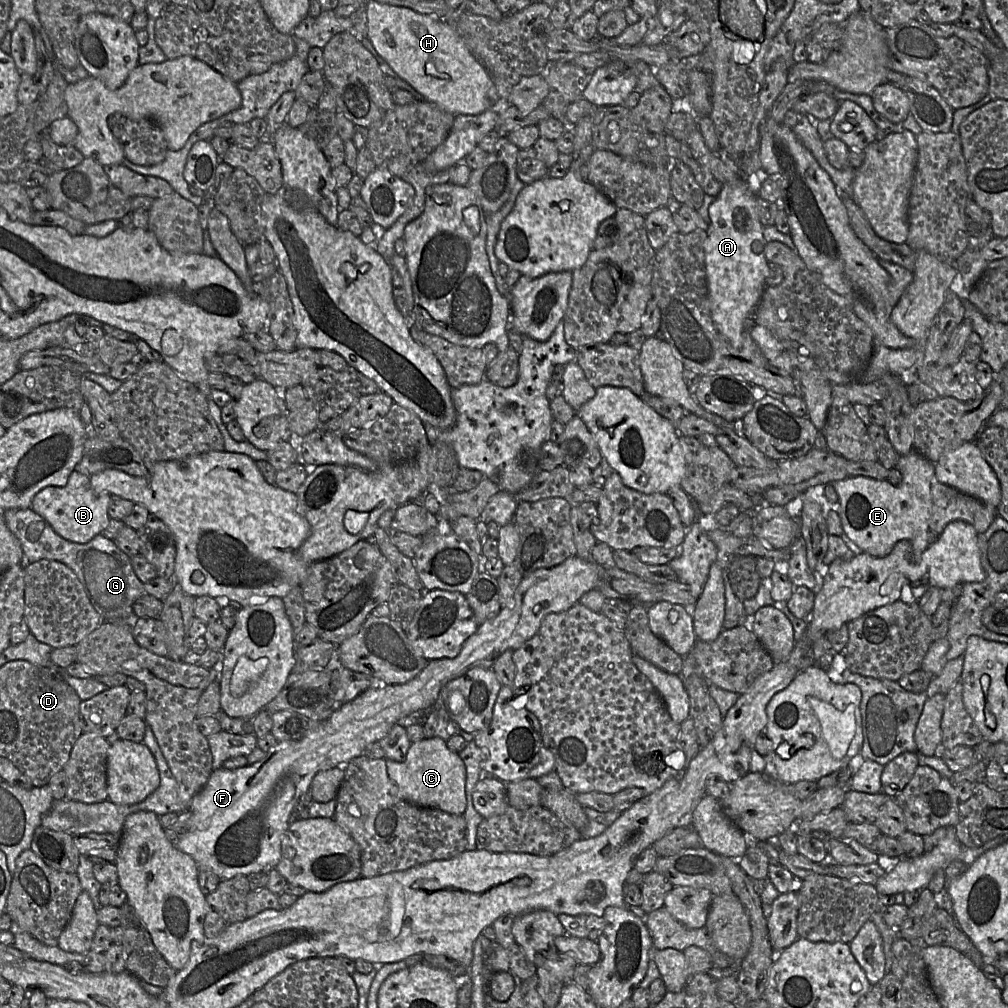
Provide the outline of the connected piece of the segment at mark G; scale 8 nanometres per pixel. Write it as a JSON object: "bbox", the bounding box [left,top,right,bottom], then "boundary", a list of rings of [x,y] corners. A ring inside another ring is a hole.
{"bbox":[2,507,146,622],"boundary":[[[31,507],[9,509],[2,513],[7,527],[20,541],[26,566],[42,559],[65,564],[75,573],[91,605],[104,622],[119,621],[134,615],[133,604],[146,594],[144,583],[136,576],[131,558],[121,551],[113,540],[98,534],[83,544],[68,541],[59,536]]]}

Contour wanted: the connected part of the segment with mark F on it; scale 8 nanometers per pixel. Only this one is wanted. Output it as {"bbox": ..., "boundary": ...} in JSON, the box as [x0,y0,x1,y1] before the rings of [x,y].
{"bbox":[178,556,605,879],"boundary":[[[579,556],[566,559],[561,564],[542,568],[523,577],[511,603],[502,607],[493,618],[480,623],[476,632],[463,644],[454,658],[431,660],[412,680],[404,684],[375,684],[352,701],[342,705],[328,718],[314,723],[307,735],[298,741],[281,741],[271,748],[264,758],[252,765],[235,770],[215,769],[206,785],[191,800],[187,810],[191,812],[190,828],[178,845],[189,854],[198,868],[208,869],[220,879],[237,875],[248,876],[260,871],[275,869],[281,859],[281,838],[290,825],[290,816],[298,799],[307,791],[314,776],[323,770],[344,767],[352,759],[364,755],[366,747],[384,738],[392,727],[404,717],[434,706],[440,691],[448,682],[464,675],[473,667],[492,668],[496,658],[506,650],[514,650],[529,640],[539,629],[542,620],[551,613],[565,611],[579,602],[586,592],[597,588],[605,568],[592,560]]]}

